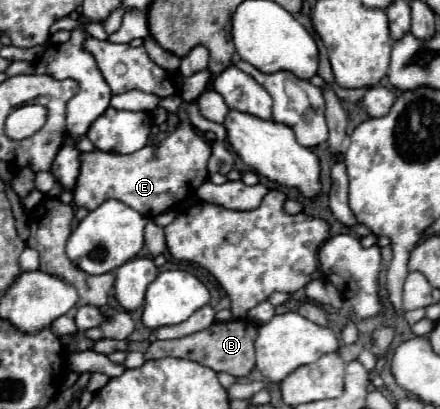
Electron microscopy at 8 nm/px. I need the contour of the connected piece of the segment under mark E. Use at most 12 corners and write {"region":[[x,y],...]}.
{"region":[[188,121],[132,155],[80,153],[74,203],[156,217],[208,179]]}

